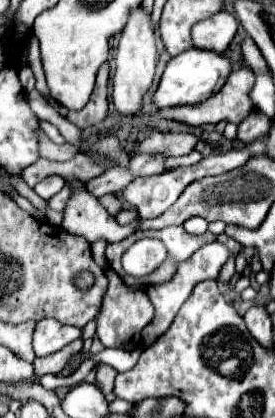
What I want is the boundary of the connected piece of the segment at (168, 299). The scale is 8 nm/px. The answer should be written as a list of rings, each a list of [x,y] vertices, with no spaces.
[[[213,242],[209,246],[199,248],[191,258],[187,259],[187,262],[181,262],[179,270],[175,272],[175,278],[171,278],[169,282],[159,284],[159,286],[147,286],[145,288],[145,292],[149,294],[151,304],[155,306],[155,318],[141,333],[145,348],[151,346],[161,334],[167,332],[167,328],[173,324],[173,318],[177,316],[177,312],[185,304],[185,300],[191,296],[191,290],[195,288],[197,282],[201,282],[201,280],[217,280],[217,276],[219,276],[223,264],[227,262],[227,258],[229,258],[227,248],[223,244],[219,244],[219,242]]]

